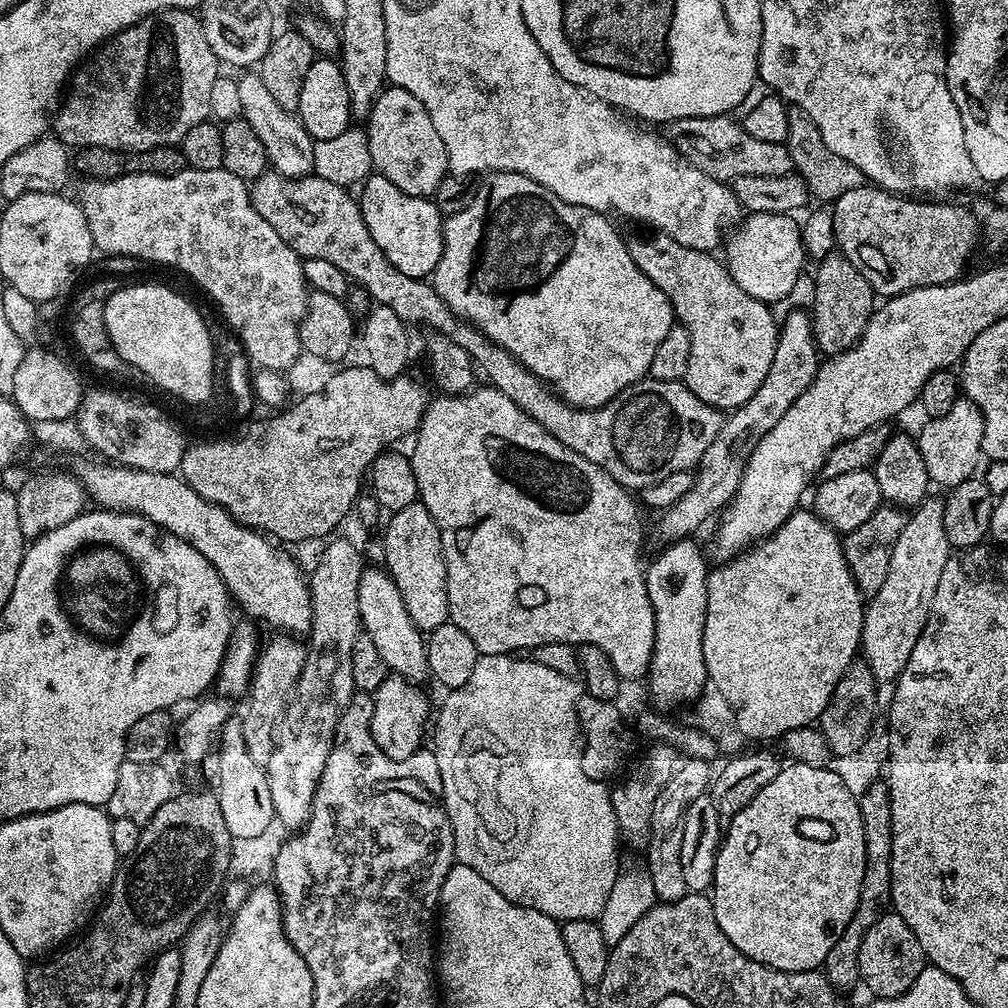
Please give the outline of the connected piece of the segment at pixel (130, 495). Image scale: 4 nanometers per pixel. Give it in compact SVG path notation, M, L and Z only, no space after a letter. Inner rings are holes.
M80 460L76 464L76 468L74 467L74 475L77 480L79 480L80 484L83 486L87 499L89 501L92 500L93 505L99 506L104 510L111 510L113 512L136 512L139 516L145 516L147 520L150 522L154 522L157 528L161 528L162 530L166 530L168 535L177 536L178 538L182 538L182 542L184 544L189 544L192 548L193 552L197 552L200 555L200 559L205 560L211 568L216 571L217 576L221 576L224 580L224 585L228 588L228 595L231 597L233 601L236 600L240 603L240 608L245 612L245 617L251 618L253 621L259 622L261 625L269 624L270 627L276 628L272 630L279 630L284 634L307 634L312 630L312 599L310 598L310 594L308 593L309 581L307 579L302 580L298 568L294 561L292 561L292 556L285 550L283 547L277 546L265 533L254 529L247 528L245 524L239 524L230 513L226 510L222 510L217 504L210 502L209 500L203 500L198 493L195 492L189 486L186 481L181 478L179 475L170 473L170 472L151 472L150 470L138 470L137 468L126 468L118 464L114 464L111 462L99 462L100 464L95 464L92 460Z

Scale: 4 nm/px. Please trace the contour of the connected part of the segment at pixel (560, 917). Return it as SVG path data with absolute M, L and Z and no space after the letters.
M516 654L479 655L470 678L466 679L464 685L453 688L447 693L448 697L445 698L440 713L437 716L435 713L434 716L434 727L430 732L430 747L432 753L438 758L438 774L442 774L442 790L444 791L442 799L454 834L456 860L465 869L468 867L477 872L488 883L485 885L518 906L538 910L557 922L595 921L606 907L606 898L610 898L610 890L614 890L614 882L620 877L622 871L622 863L620 864L622 837L614 814L612 793L607 783L588 778L582 770L582 735L575 712L578 688L576 690L575 686L558 669L551 668L550 665L543 664L540 660L519 660L518 657L520 656Z

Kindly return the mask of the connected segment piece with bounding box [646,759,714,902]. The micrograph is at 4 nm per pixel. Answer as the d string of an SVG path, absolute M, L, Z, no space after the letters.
M685 759L676 773L660 788L658 798L654 798L654 810L650 818L646 845L648 844L648 864L646 871L654 888L657 901L667 902L688 895L689 890L682 875L682 826L688 804L694 798L705 795L714 779L713 765L707 760Z

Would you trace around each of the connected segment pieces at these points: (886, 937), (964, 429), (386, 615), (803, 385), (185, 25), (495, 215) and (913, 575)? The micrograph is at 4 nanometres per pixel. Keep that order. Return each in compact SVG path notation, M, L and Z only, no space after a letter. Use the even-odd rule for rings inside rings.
M885 911L866 930L866 938L862 938L862 950L858 950L858 966L863 987L872 991L873 997L885 1000L901 996L922 974L926 966L922 946L918 946L918 938L914 938L914 930L906 926L906 922L896 911Z
M967 398L954 402L947 414L927 421L928 425L918 435L922 462L926 462L929 481L933 485L945 484L951 490L964 480L973 479L976 463L982 460L982 438L984 437L984 416L980 409Z
M365 567L364 573L358 578L358 614L360 615L360 627L363 635L368 636L370 642L374 642L374 646L389 673L413 682L424 682L420 680L429 679L428 646L425 633L421 632L418 626L414 626L414 622L406 610L406 604L402 602L402 594L398 594L396 583L393 582L383 567Z
M792 310L782 320L778 328L774 362L770 362L770 374L762 378L762 386L754 390L754 394L740 408L733 408L727 413L722 430L718 430L718 438L710 442L706 454L702 454L690 490L674 502L674 506L663 509L660 521L656 524L656 532L664 542L685 539L699 524L708 520L711 512L719 513L727 505L742 482L744 468L748 464L754 446L770 430L790 406L810 386L816 376L818 367L818 349L812 334L812 321L804 310Z
M182 8L155 12L153 16L142 18L134 26L122 30L117 36L112 37L112 39L105 40L95 52L91 53L77 67L74 75L71 77L70 87L67 89L62 103L54 113L54 135L56 139L67 144L69 149L72 150L89 148L90 146L102 146L103 148L115 148L126 152L145 152L151 148L166 146L167 144L173 146L179 145L180 139L186 134L186 130L190 130L190 126L198 126L203 120L209 119L210 89L213 88L217 75L218 61L214 50L210 50L210 46L206 42L206 34L200 25L199 15L195 11Z
M493 172L485 175L477 183L474 202L466 206L466 210L458 210L458 214L447 217L444 222L444 245L442 246L442 258L438 262L435 272L430 277L430 283L442 298L449 311L457 318L470 323L473 327L488 336L498 346L507 350L522 366L526 366L539 380L544 381L560 399L567 404L573 404L575 408L597 408L606 402L610 402L622 390L626 390L631 384L645 379L650 370L650 362L654 362L654 354L662 343L662 338L670 334L674 326L674 313L672 303L634 266L634 258L630 258L625 237L620 237L620 232L611 224L609 217L602 212L595 212L589 208L583 208L577 204L562 202L546 186L538 186L530 178L513 172Z
M925 498L911 509L898 542L894 542L894 554L890 554L890 570L886 570L886 582L867 601L864 625L860 635L860 652L863 663L868 665L877 682L895 682L910 659L914 642L928 625L930 606L934 602L934 590L950 555L944 526L943 499Z

